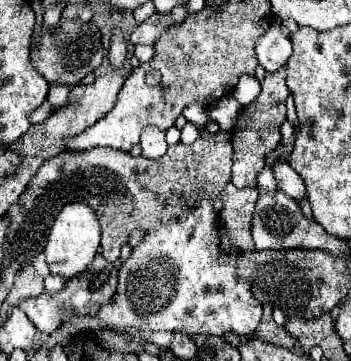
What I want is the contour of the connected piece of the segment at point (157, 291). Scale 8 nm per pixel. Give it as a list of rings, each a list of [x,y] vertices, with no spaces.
[[[199,198],[195,208],[183,218],[161,222],[157,230],[149,230],[139,246],[119,268],[119,286],[111,302],[107,302],[97,318],[105,328],[137,328],[137,330],[167,330],[189,336],[213,334],[225,336],[229,332],[241,337],[253,335],[261,319],[261,304],[253,298],[251,284],[237,276],[237,258],[241,250],[227,234],[225,222],[213,208],[211,198]]]

